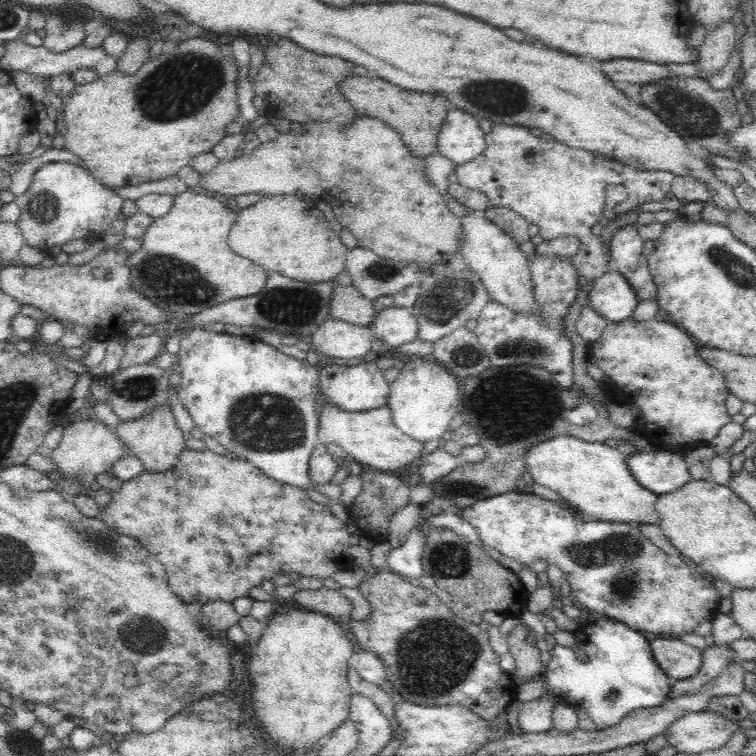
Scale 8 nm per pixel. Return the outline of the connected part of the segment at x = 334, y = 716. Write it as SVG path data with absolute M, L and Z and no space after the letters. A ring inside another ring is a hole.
M280 604L275 618L264 628L262 638L252 649L247 665L250 678L250 698L257 724L267 730L268 738L284 750L314 750L316 744L324 745L325 740L349 719L349 708L353 690L348 682L348 658L356 651L352 637L344 626L321 613L312 613Z

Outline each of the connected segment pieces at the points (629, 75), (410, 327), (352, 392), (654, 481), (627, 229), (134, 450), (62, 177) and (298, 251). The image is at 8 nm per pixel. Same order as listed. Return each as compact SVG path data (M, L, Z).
M617 58L596 61L608 79L630 82L642 86L645 82L670 76L670 70L662 63L634 58Z
M394 306L379 311L368 328L374 333L374 337L387 347L401 346L416 340L416 332L418 332L418 325L410 314L410 309Z
M375 362L358 364L358 366L326 366L319 370L319 384L322 392L336 407L347 412L368 412L387 405L390 385L386 383L385 374Z
M648 448L630 453L625 458L638 484L657 495L676 490L692 480L688 473L690 463L678 452Z
M629 224L616 231L610 240L610 256L614 269L628 281L638 303L657 300L658 289L648 259L642 253L645 240L640 238L635 226L636 224Z
M170 406L153 411L140 420L122 421L114 431L116 438L125 446L126 452L139 459L143 471L150 474L165 474L175 470L180 454L187 448L185 434L176 426Z
M50 162L37 168L27 191L17 196L15 202L19 206L20 216L15 225L20 229L24 245L36 250L47 252L53 246L64 246L70 240L85 238L90 242L100 239L107 232L115 220L116 214L121 211L123 199L114 195L108 186L98 182L86 168L68 162Z
M265 195L246 209L237 212L235 221L227 234L230 250L250 262L262 267L266 272L274 271L282 276L308 283L330 282L345 270L349 249L342 244L338 234L332 231L330 221L318 207L299 195Z

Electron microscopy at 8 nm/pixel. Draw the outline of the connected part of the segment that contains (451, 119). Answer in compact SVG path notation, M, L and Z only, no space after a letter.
M452 108L438 131L435 152L458 167L474 160L484 149L485 134L474 115Z

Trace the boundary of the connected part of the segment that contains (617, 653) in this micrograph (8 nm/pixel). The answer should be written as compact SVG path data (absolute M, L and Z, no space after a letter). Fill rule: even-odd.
M595 617L592 622L578 626L574 630L575 645L573 647L558 644L554 639L554 633L545 632L544 641L547 643L551 661L544 668L541 676L548 681L550 693L568 705L584 709L598 729L607 729L614 726L632 710L652 708L662 704L668 699L668 691L672 686L668 682L666 673L651 655L648 635L636 632L628 626L617 620L614 622L612 619ZM574 647L580 648L586 654L586 658L588 658L586 662L578 660ZM614 689L618 690L618 696L616 696L616 700L609 700L609 692Z

